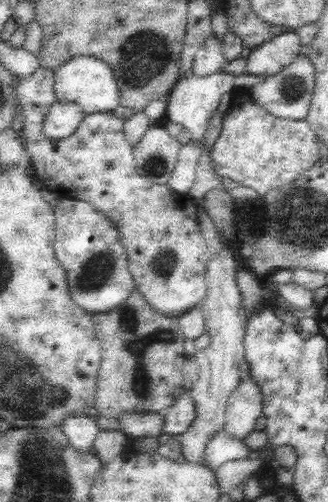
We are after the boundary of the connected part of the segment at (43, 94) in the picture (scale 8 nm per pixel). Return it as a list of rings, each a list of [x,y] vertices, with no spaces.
[[[40,66],[32,75],[19,79],[16,98],[22,109],[24,127],[17,136],[22,140],[35,168],[35,177],[48,190],[66,198],[83,199],[90,202],[112,222],[118,235],[120,247],[126,254],[126,267],[134,287],[144,299],[162,315],[179,316],[188,307],[199,303],[206,293],[204,265],[211,250],[200,234],[196,221],[194,198],[188,194],[173,192],[167,184],[155,184],[138,175],[134,169],[131,147],[124,137],[124,120],[111,111],[86,113],[72,135],[52,139],[43,132],[43,121],[48,110],[55,104],[52,69]]]

